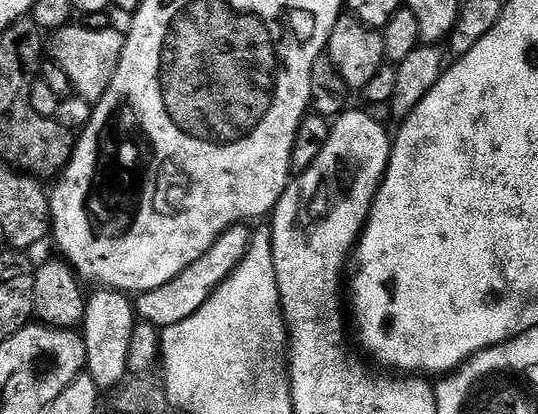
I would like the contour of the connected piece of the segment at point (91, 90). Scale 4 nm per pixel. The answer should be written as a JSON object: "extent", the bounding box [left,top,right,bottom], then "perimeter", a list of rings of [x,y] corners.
{"extent":[50,23,124,103],"perimeter":[[[69,23],[63,29],[57,29],[50,37],[50,57],[51,60],[62,67],[62,71],[66,71],[66,75],[70,79],[73,90],[85,100],[95,103],[102,99],[104,92],[110,87],[110,83],[114,79],[114,71],[118,71],[118,63],[122,59],[122,51],[124,50],[123,32],[119,33],[116,27],[109,27],[104,30],[87,30],[78,23]]]}

